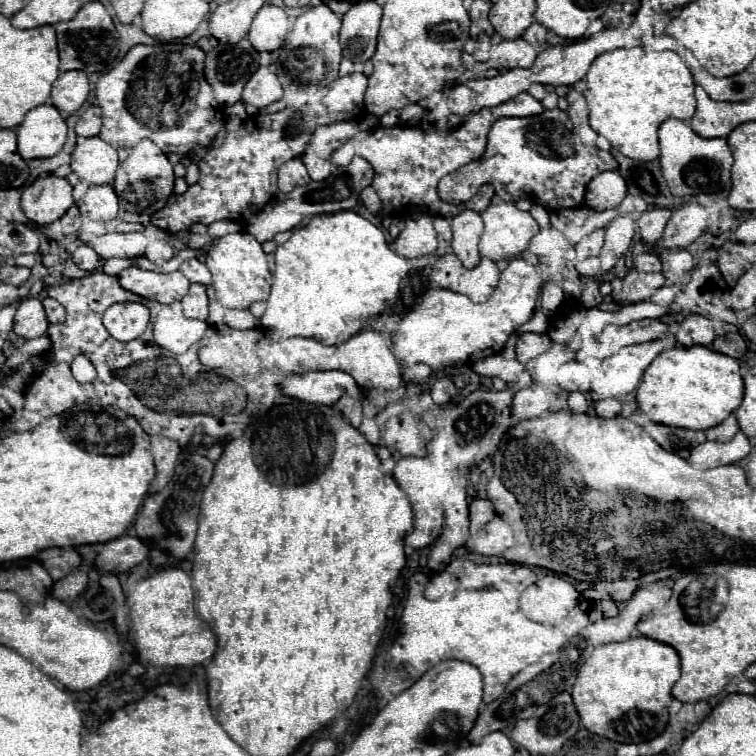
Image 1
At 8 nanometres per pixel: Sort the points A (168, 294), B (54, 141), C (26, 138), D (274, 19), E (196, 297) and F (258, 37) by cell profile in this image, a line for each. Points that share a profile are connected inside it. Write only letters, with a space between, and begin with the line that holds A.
A
B C
D F
E

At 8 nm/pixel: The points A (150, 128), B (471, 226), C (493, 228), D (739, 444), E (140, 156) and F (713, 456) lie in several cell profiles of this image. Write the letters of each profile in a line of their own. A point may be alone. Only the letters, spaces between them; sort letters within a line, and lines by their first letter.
A
B
C
D F
E

